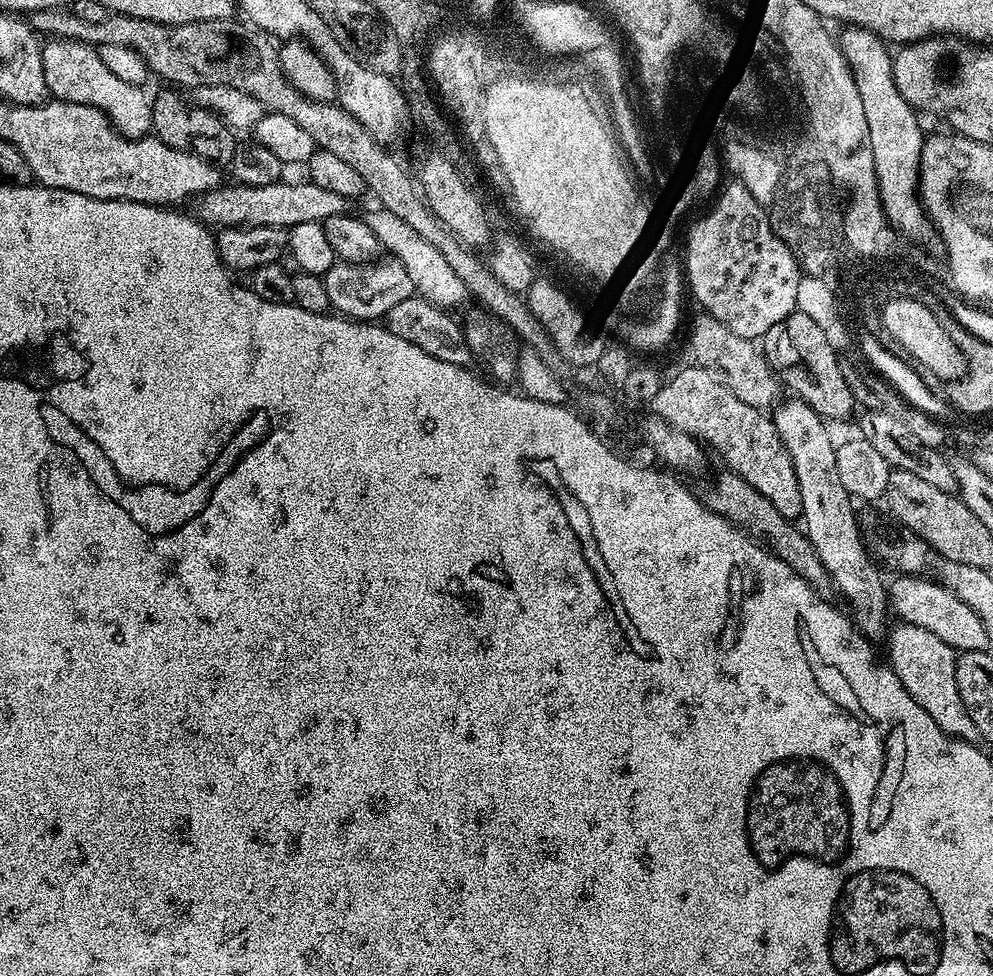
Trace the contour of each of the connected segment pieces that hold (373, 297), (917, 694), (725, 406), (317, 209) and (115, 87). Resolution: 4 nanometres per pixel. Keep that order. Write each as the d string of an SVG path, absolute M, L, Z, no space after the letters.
M380 258L367 264L338 262L322 278L326 295L339 315L361 322L379 321L391 308L398 306L409 294L416 292L414 282L408 280L406 266L395 258Z
M903 622L889 631L887 640L889 667L897 674L914 702L926 710L944 732L969 742L977 741L977 727L970 720L970 714L958 694L957 651L929 630Z
M685 366L680 370L661 383L657 396L650 401L654 415L703 442L709 449L712 447L728 463L725 465L731 471L758 490L759 494L765 495L782 515L799 517L802 494L798 490L794 462L790 462L790 454L786 446L782 446L782 438L778 438L771 415L746 405L726 386L716 382L706 370Z
M287 179L274 182L270 186L250 186L229 183L227 186L205 192L195 201L195 215L205 225L221 228L283 228L285 230L298 226L302 222L323 224L326 218L334 214L348 212L350 200L342 194L334 194L323 186L311 182L288 184Z
M52 38L43 45L44 77L53 99L92 105L103 110L115 127L128 139L140 139L151 133L152 100L141 85L124 82L111 73L99 51L78 40Z

